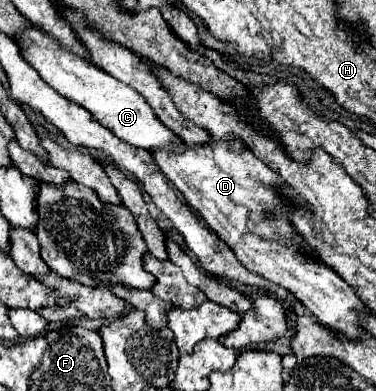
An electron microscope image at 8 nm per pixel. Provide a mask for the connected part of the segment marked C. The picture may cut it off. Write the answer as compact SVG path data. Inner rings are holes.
M32 26L18 36L18 42L24 50L22 54L26 62L38 70L44 82L48 82L64 98L86 108L98 124L108 128L122 142L148 152L156 152L156 150L184 152L186 150L186 144L182 142L182 138L176 136L172 130L168 130L156 118L150 104L144 102L144 98L132 86L120 84L120 80L112 80L108 72L100 68L92 68L92 64L84 64L84 60L76 60L76 56L68 56L68 52L60 52L60 48L56 48L56 44L48 44L44 36L36 36L36 32L32 32Z

